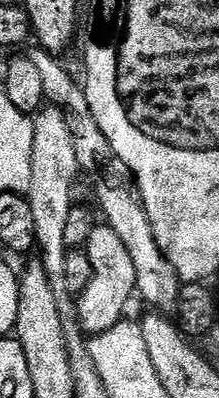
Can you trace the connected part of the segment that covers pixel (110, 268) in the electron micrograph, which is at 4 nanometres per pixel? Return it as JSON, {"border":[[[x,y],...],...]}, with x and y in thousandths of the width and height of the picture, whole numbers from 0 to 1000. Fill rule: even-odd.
{"border":[[[466,560],[457,570],[416,573],[411,595],[393,603],[388,631],[411,643],[420,691],[402,721],[347,746],[347,804],[393,842],[484,834],[511,819],[562,804],[575,764],[594,744],[616,744],[621,671],[603,671],[603,651],[548,611],[530,580]]]}

